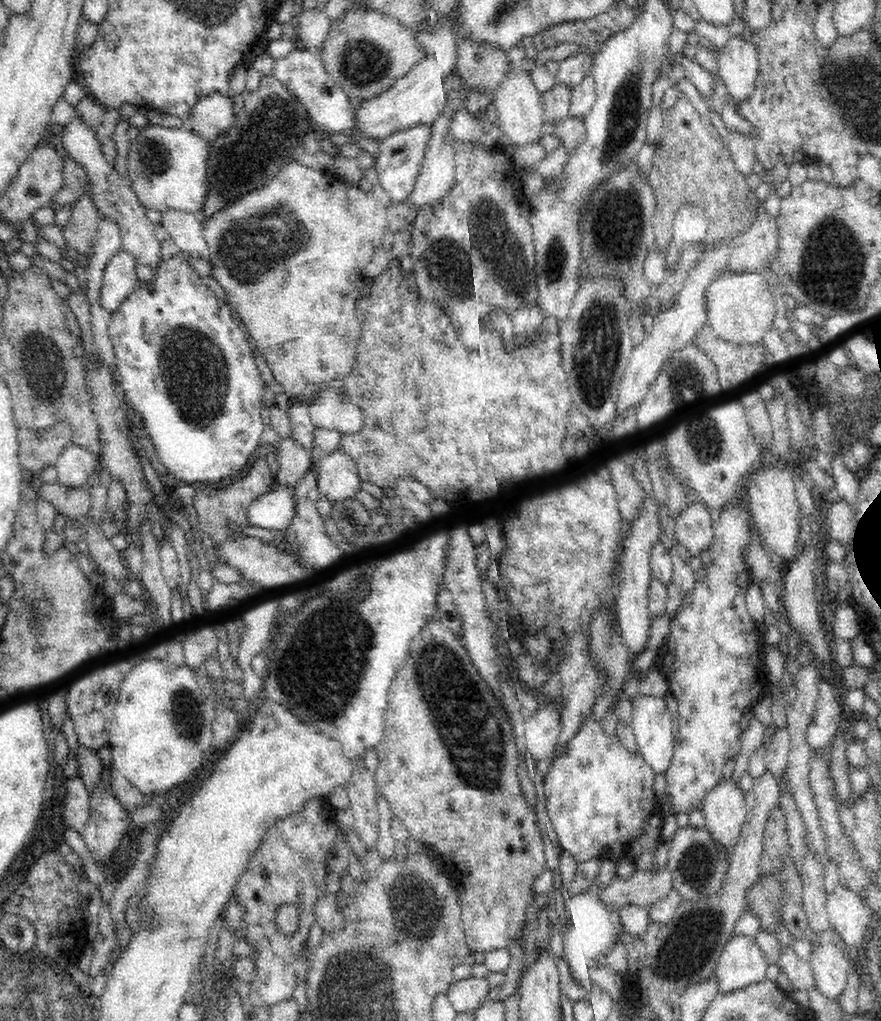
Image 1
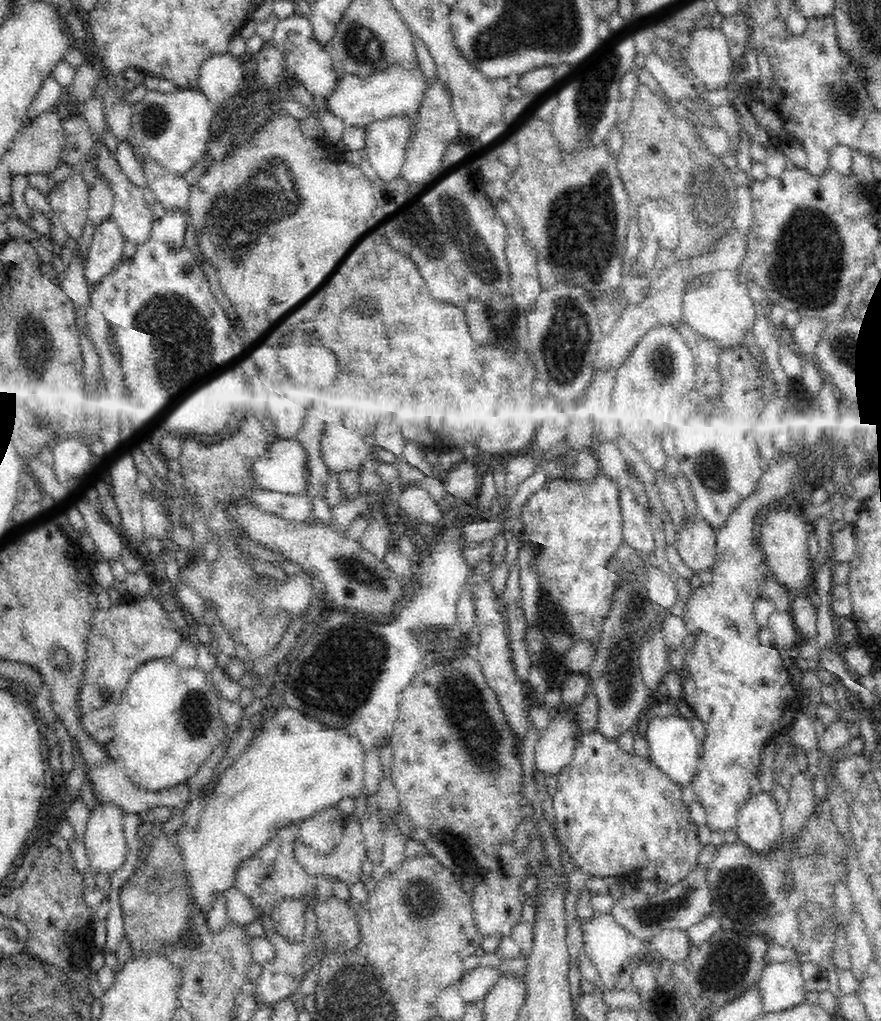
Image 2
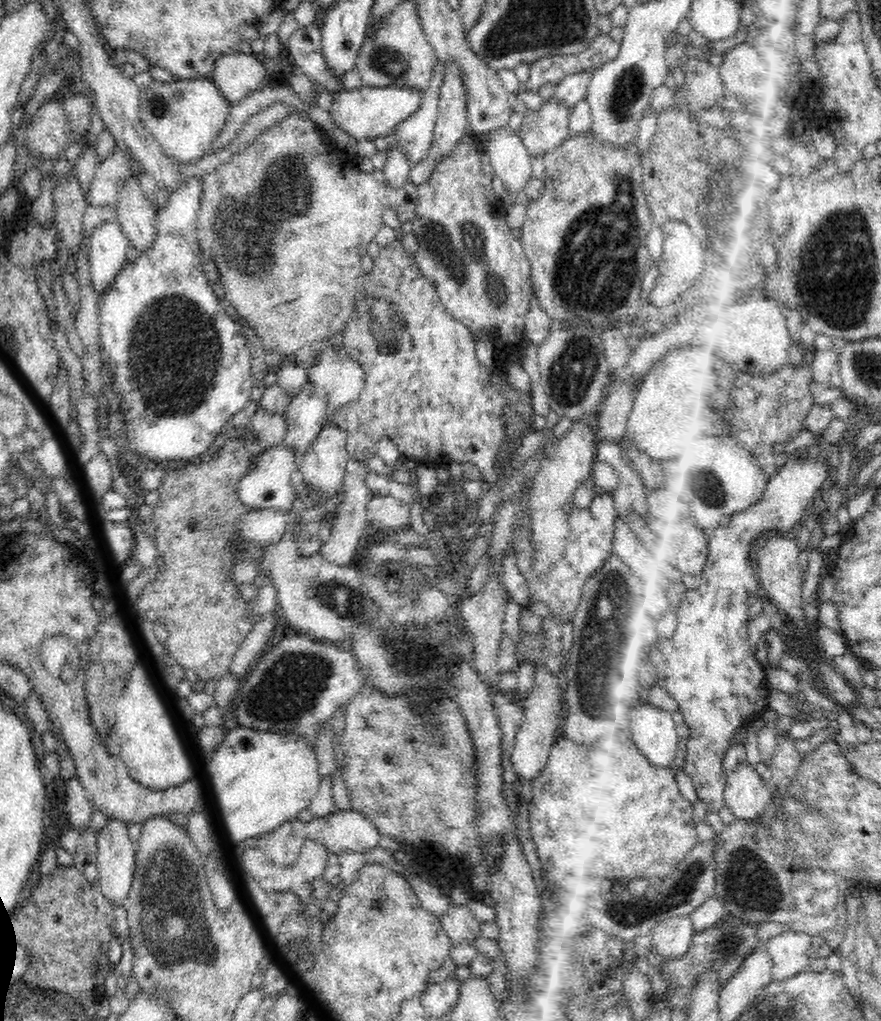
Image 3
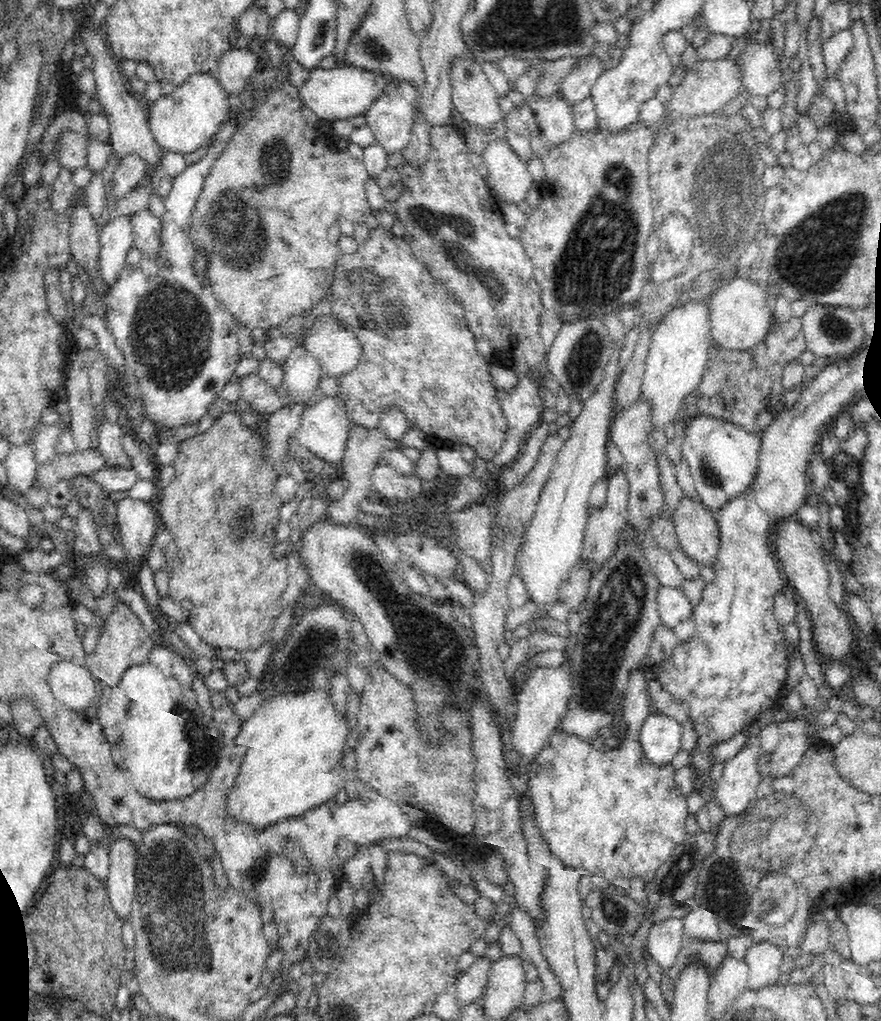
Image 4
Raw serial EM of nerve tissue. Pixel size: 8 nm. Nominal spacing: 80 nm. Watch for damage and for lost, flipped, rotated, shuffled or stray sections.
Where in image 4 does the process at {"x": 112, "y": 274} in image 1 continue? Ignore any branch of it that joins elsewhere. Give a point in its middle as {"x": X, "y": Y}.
{"x": 116, "y": 239}

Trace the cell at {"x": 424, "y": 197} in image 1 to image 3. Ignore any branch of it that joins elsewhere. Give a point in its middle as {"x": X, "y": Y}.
{"x": 450, "y": 127}

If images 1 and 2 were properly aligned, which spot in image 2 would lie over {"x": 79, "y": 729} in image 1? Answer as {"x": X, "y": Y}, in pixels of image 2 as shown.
{"x": 83, "y": 731}

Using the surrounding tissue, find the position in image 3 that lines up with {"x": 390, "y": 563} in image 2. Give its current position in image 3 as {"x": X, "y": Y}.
{"x": 352, "y": 579}

